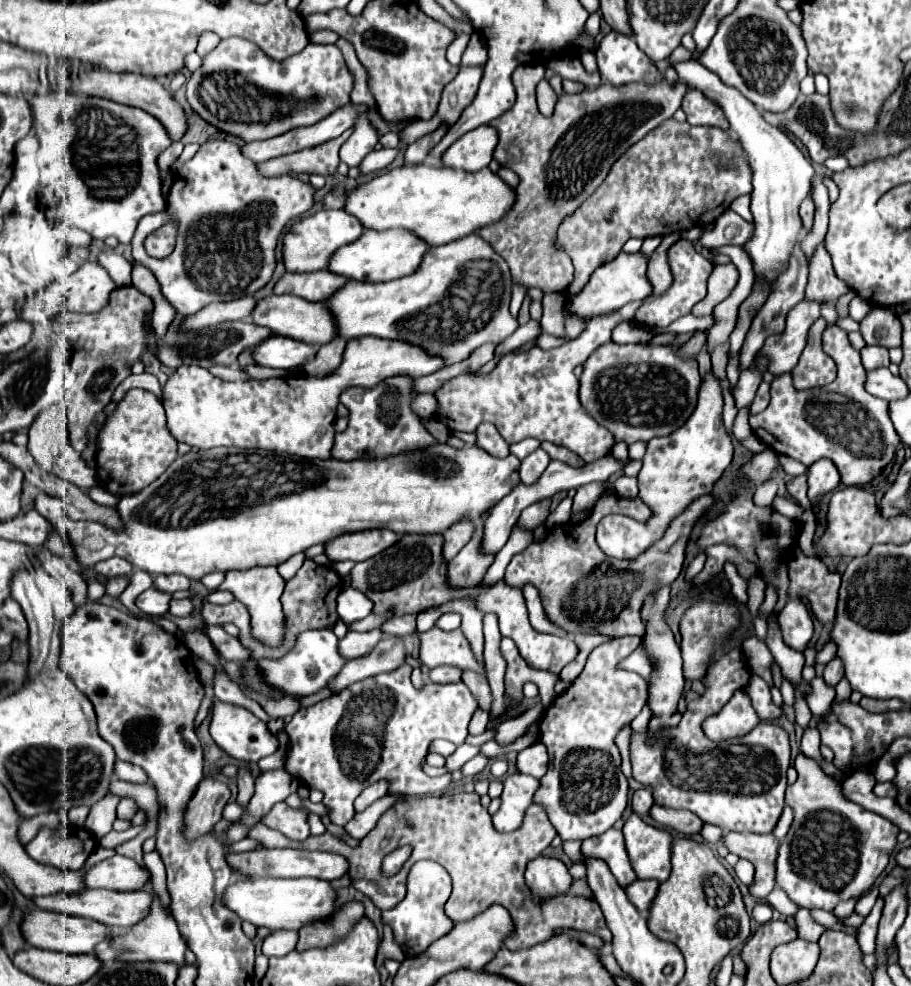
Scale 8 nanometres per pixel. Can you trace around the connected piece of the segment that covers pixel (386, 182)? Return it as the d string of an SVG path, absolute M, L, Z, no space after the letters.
M403 164L345 194L343 210L355 216L367 230L405 228L429 246L449 244L473 234L477 228L497 222L513 204L513 190L489 168L481 172L451 170L445 166Z

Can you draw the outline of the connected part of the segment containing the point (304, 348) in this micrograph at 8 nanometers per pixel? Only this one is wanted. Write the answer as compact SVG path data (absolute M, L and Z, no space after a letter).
M269 336L251 350L251 358L259 366L267 368L295 368L311 360L317 354L315 346L285 336Z

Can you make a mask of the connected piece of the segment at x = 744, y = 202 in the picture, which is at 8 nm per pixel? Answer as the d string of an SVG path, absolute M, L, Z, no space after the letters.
M745 194L745 196L735 198L735 200L733 200L733 204L731 204L731 210L735 210L735 212L737 212L743 220L747 220L747 222L751 222L751 220L753 220L751 210L749 210L749 202L751 202L751 196L749 196L749 194Z

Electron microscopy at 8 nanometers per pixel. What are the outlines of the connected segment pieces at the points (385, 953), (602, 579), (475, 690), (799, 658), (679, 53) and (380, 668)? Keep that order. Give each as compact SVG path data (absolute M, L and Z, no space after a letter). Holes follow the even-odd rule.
M389 926L383 928L383 942L379 946L379 956L377 956L377 968L383 966L383 962L387 958L393 958L397 962L401 962L405 958L405 954L399 950L399 944L395 944L395 938L393 938L393 932Z
M615 494L603 496L593 514L583 522L567 522L553 526L547 532L547 538L541 542L529 544L523 552L515 554L505 572L505 582L509 586L521 588L523 584L533 584L541 592L541 600L547 616L563 626L567 632L587 632L587 634L607 634L613 638L621 638L625 634L643 636L645 620L641 616L643 602L649 594L653 594L661 586L669 586L683 568L683 552L693 530L695 520L705 514L705 510L713 504L711 496L695 498L677 518L667 526L663 540L651 544L643 554L635 560L617 560L607 558L595 542L597 522L607 514L623 514L635 518L637 522L647 522L653 512L641 502L641 498L619 498ZM585 552L585 556L583 556ZM635 592L635 596L633 596ZM591 622L591 626L585 626Z
M465 670L465 672L463 672L463 682L465 682L467 688L471 690L471 694L475 696L479 708L489 710L489 706L491 706L491 692L489 692L487 678L485 678L483 674L477 674L477 672L469 672L469 670Z
M769 614L769 618L767 618L767 638L765 638L765 644L767 644L767 648L771 650L771 654L773 654L773 658L777 660L777 664L781 666L783 676L789 678L793 686L799 686L801 694L805 696L807 690L809 690L809 686L807 686L805 680L801 678L801 670L803 670L803 664L805 664L803 652L797 652L797 650L789 648L789 646L783 642L775 614Z
M680 45L673 51L671 56L669 56L665 60L662 60L661 62L653 62L653 64L655 64L657 68L663 68L663 70L666 70L668 68L668 64L688 60L691 57L692 53L686 50L682 45Z
M385 636L379 640L379 644L373 648L373 652L367 652L361 658L347 660L347 664L339 670L339 674L327 684L327 688L337 694L349 684L355 684L359 680L365 680L369 676L377 676L383 672L391 672L397 666L405 662L405 646L403 640L397 636Z

